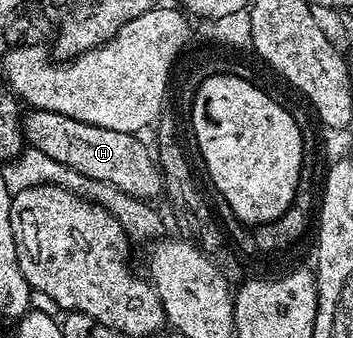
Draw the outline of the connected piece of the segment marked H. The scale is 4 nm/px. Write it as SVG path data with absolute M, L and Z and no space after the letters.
M28 110L22 116L22 131L27 147L42 150L54 162L78 170L87 178L110 182L118 190L134 198L156 202L165 195L164 175L157 163L153 149L140 141L139 135L122 130L106 130L86 122L78 122L64 114L50 110Z

